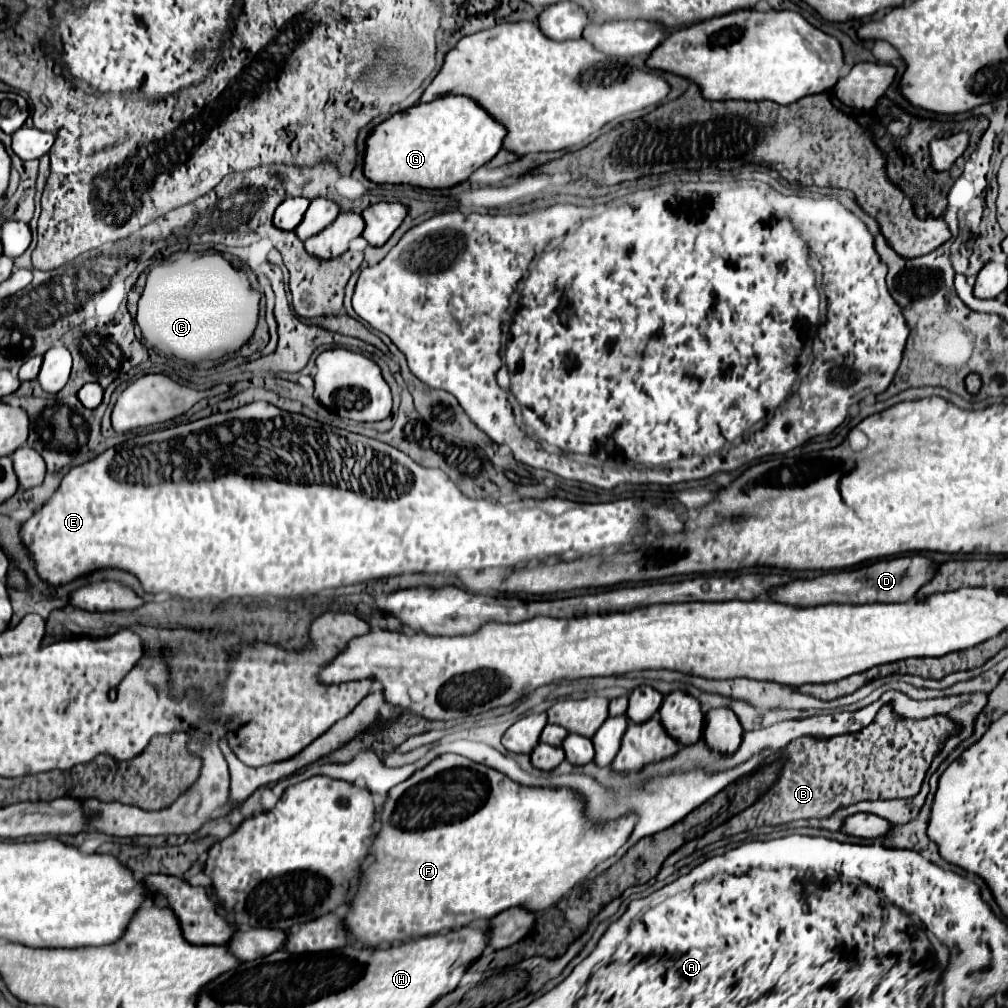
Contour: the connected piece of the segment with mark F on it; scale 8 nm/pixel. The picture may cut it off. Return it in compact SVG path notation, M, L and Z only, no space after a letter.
M442 755L442 757L434 759L428 767L416 771L404 783L390 789L390 793L388 793L388 797L382 805L382 811L378 813L376 823L378 823L380 831L374 835L374 841L372 841L374 863L360 873L358 889L350 899L350 911L344 915L344 923L346 923L344 927L350 931L350 937L354 937L354 941L364 943L366 947L388 947L394 941L406 941L408 937L424 937L424 935L434 935L434 933L440 933L440 931L450 931L454 927L458 929L458 927L464 927L468 923L484 923L484 919L488 921L496 913L506 911L510 907L524 907L524 909L530 909L530 911L548 909L556 901L560 901L564 895L568 895L570 889L584 875L588 875L600 861L612 857L616 853L616 849L626 843L626 839L628 839L628 835L632 833L632 827L634 827L634 815L628 813L628 815L620 817L618 821L592 825L584 815L584 801L580 801L578 795L568 791L568 789L524 787L524 785L518 785L518 783L510 781L502 773L498 773L498 771L486 767L486 765L474 763L466 757Z

